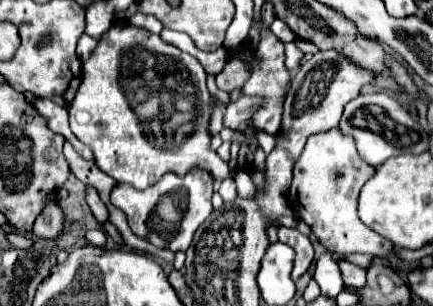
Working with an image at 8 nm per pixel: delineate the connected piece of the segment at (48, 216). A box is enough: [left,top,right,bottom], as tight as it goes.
[34,199,64,239]

